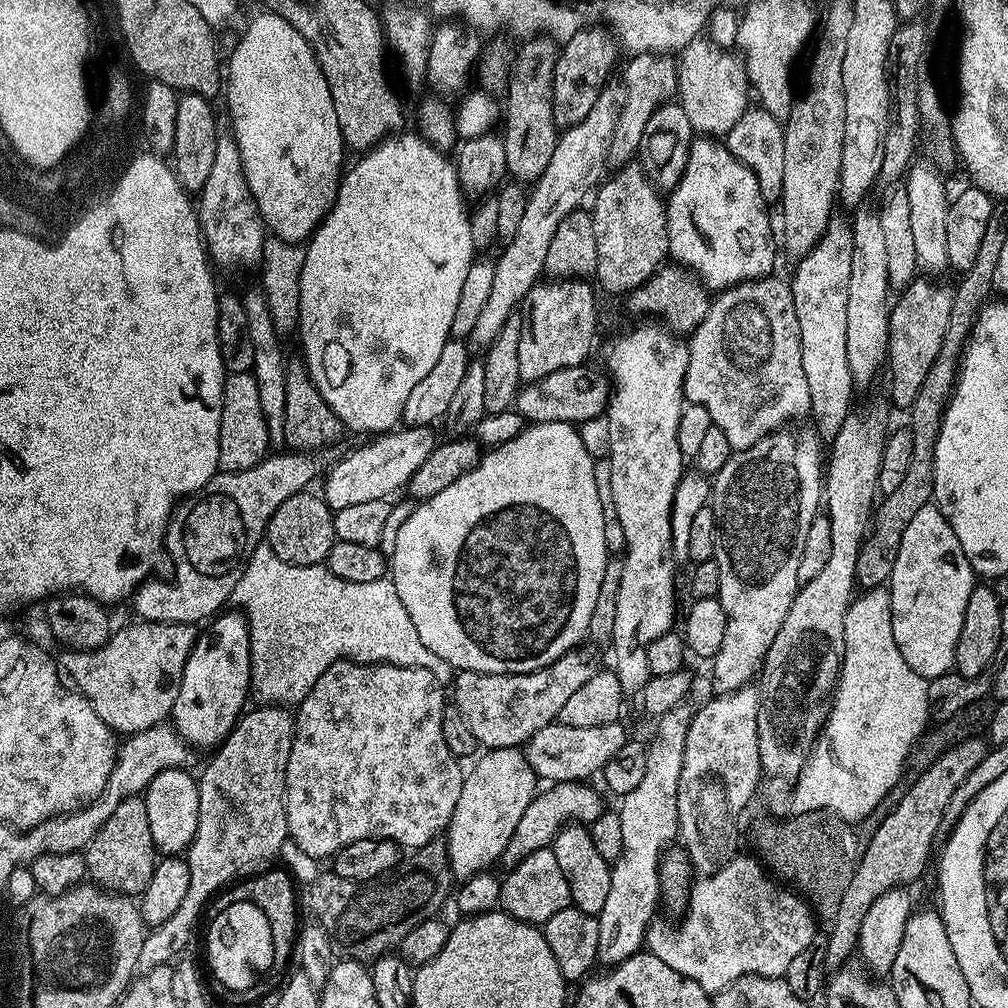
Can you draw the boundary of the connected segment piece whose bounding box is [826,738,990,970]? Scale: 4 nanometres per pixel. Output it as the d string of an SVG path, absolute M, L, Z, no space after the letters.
M976 739L961 740L953 748L947 748L930 767L923 769L912 786L903 794L894 810L888 816L882 817L880 825L870 832L864 846L862 862L858 862L858 870L854 870L850 878L850 886L846 886L846 894L842 894L842 902L838 904L838 918L830 926L829 932L832 933L828 936L828 944L826 943L826 964L829 969L835 970L851 961L848 959L857 951L860 927L862 918L866 918L866 910L870 910L870 906L874 906L874 902L878 902L878 898L882 898L882 894L886 894L891 888L903 888L909 883L908 879L916 880L923 874L924 867L928 864L928 855L932 852L932 842L936 838L938 828L941 829L944 811L948 809L954 790L958 790L966 774L970 774L970 770L974 770L974 766L978 766L978 762L982 762L982 758L986 758L990 750L984 740L982 742Z

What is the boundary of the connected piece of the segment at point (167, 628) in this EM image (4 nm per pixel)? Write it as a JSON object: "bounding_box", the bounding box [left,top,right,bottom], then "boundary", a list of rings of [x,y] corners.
{"bounding_box":[58,622,197,734],"boundary":[[[135,622],[125,628],[117,627],[101,648],[93,652],[61,651],[58,664],[63,675],[74,685],[76,691],[82,693],[94,706],[94,710],[102,722],[111,728],[113,733],[131,734],[163,724],[172,715],[172,707],[180,689],[180,679],[186,666],[186,658],[190,658],[190,650],[196,644],[197,629],[191,624],[178,622]]]}

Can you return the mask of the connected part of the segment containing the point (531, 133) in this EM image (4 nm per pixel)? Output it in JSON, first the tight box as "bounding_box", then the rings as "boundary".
{"bounding_box":[502,34,558,186],"boundary":[[[543,34],[533,35],[523,42],[524,45],[519,45],[509,78],[508,105],[505,103],[502,108],[502,135],[508,176],[524,186],[532,186],[549,165],[558,137],[552,117],[552,79],[558,44],[555,39]]]}

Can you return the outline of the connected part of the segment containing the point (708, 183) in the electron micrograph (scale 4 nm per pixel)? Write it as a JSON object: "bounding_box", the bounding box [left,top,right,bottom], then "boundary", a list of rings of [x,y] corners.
{"bounding_box":[666,139,776,290],"boundary":[[[693,139],[692,153],[688,159],[688,165],[678,182],[678,186],[671,189],[670,195],[666,200],[666,207],[668,210],[668,250],[671,259],[695,274],[704,284],[705,288],[709,290],[723,290],[732,288],[736,284],[745,284],[747,280],[761,280],[764,276],[773,275],[775,268],[772,267],[776,264],[776,248],[772,245],[772,224],[768,221],[769,209],[766,207],[762,194],[758,190],[758,178],[754,178],[751,170],[738,158],[734,158],[734,154],[730,154],[727,147],[719,139]]]}

